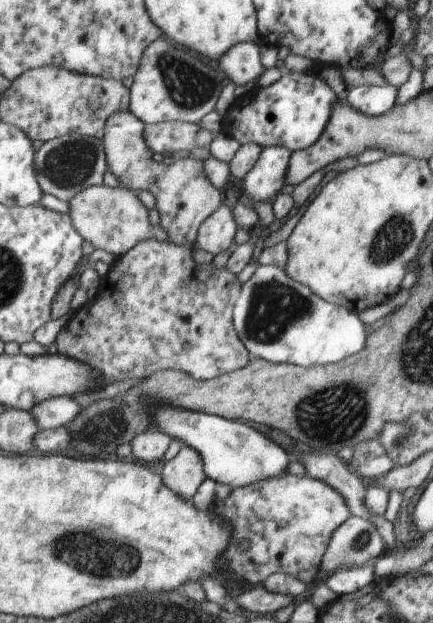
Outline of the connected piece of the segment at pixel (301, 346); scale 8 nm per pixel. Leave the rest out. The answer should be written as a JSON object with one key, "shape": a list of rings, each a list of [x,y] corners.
{"shape":[[[259,265],[254,274],[242,284],[241,292],[233,308],[233,324],[239,340],[247,348],[251,358],[272,363],[289,363],[309,368],[327,366],[353,356],[365,346],[367,330],[358,316],[344,306],[337,306],[317,296],[309,287],[293,280],[282,268]]]}

